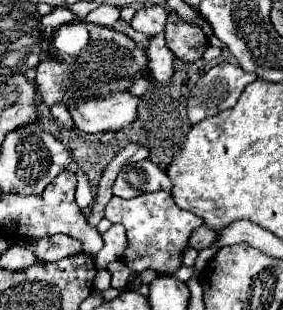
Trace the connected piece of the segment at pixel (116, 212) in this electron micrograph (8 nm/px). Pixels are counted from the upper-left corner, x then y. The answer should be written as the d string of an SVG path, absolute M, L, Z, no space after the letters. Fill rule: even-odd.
M154 191L154 193L144 193L138 195L134 199L120 199L120 197L112 197L106 205L104 217L110 219L112 223L122 223L126 227L126 237L128 237L128 247L124 251L122 261L130 267L132 273L142 273L146 269L156 271L158 275L174 275L180 267L182 267L182 257L184 251L188 247L188 239L192 235L194 229L198 229L202 225L202 219L190 211L180 209L174 201L170 191Z

